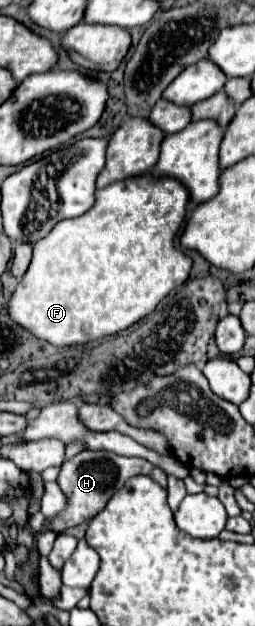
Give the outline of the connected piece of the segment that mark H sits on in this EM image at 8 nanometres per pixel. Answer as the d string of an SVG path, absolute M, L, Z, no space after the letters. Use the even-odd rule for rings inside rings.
M82 451L82 453L78 453L72 459L68 459L68 461L62 463L58 479L56 479L58 487L62 489L62 493L68 499L66 507L54 519L50 519L50 521L44 515L32 515L32 517L28 517L30 525L34 527L34 531L50 529L54 533L62 533L62 531L66 531L70 527L76 527L76 525L80 525L84 521L90 521L92 517L96 517L106 507L108 499L118 489L122 489L122 485L130 477L136 477L136 475L148 475L158 485L166 487L166 473L160 467L148 463L146 459L140 459L140 457L122 457L122 455L114 455L110 451Z

